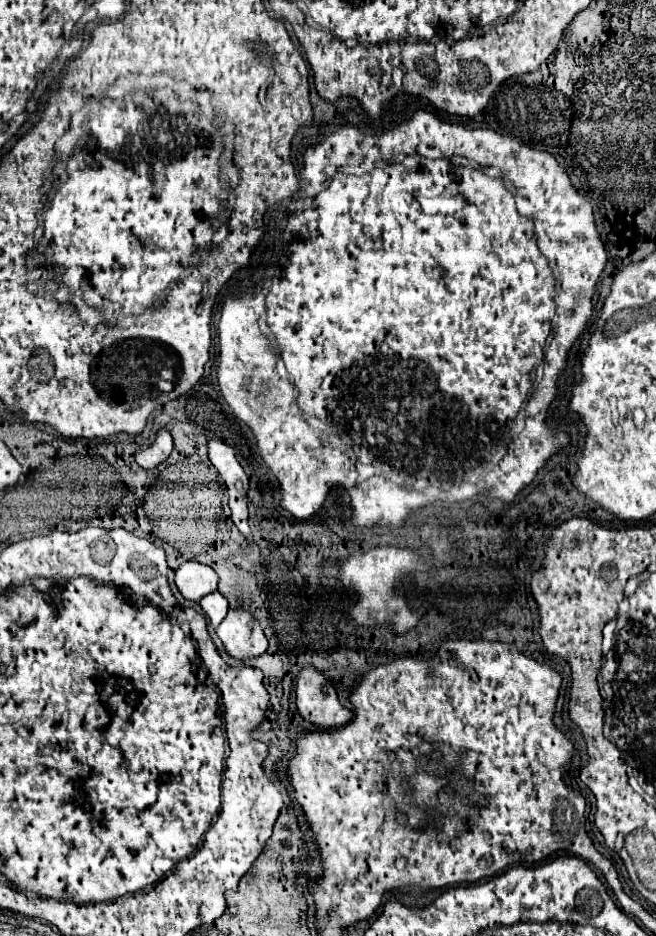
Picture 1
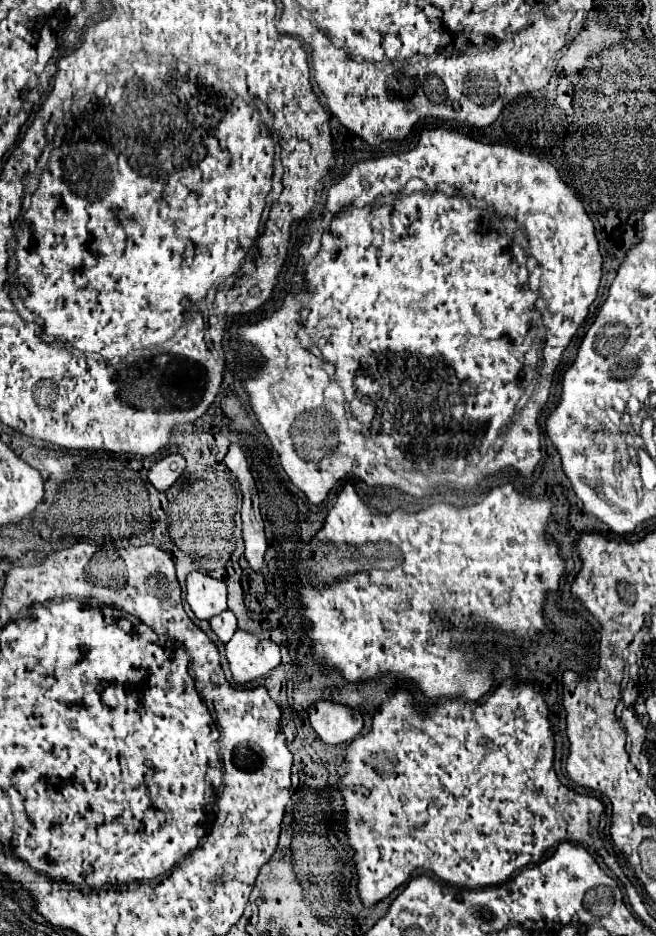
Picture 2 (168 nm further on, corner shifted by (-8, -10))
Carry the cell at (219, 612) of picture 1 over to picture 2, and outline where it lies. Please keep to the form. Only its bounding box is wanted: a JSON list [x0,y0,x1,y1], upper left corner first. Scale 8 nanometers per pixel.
[210,611,236,643]

